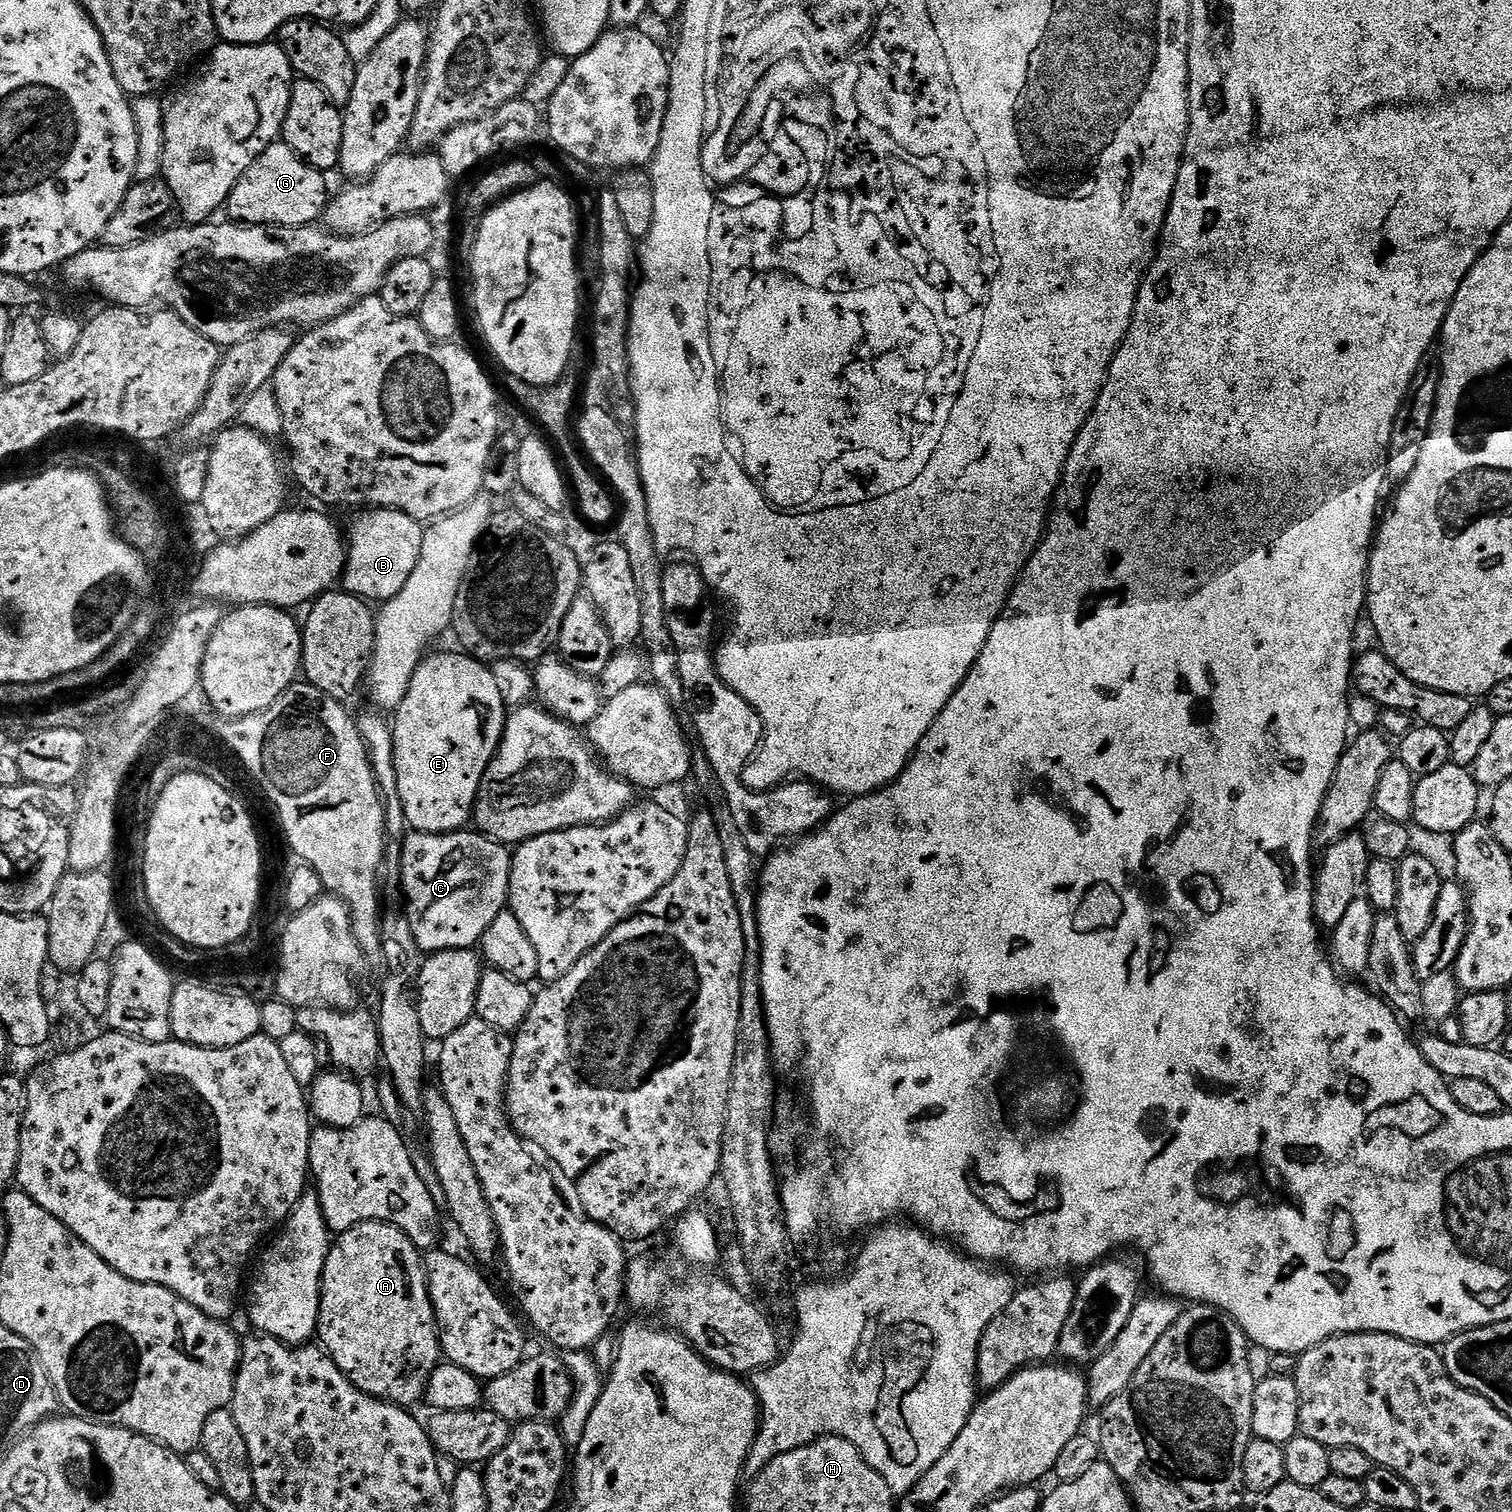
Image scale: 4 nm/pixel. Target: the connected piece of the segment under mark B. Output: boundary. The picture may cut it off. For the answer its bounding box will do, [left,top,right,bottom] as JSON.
[342,507,424,602]

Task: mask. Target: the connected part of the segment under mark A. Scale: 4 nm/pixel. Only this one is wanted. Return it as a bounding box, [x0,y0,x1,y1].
[316,1220,442,1406]

